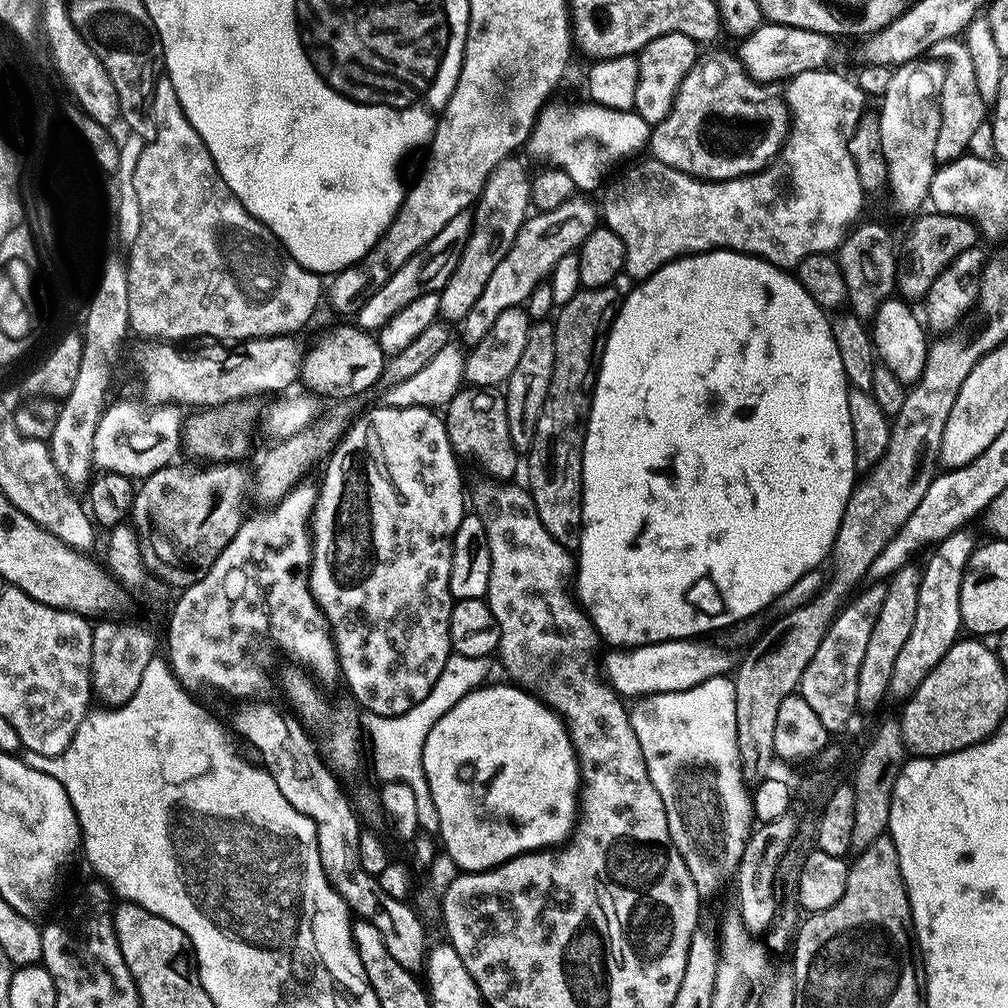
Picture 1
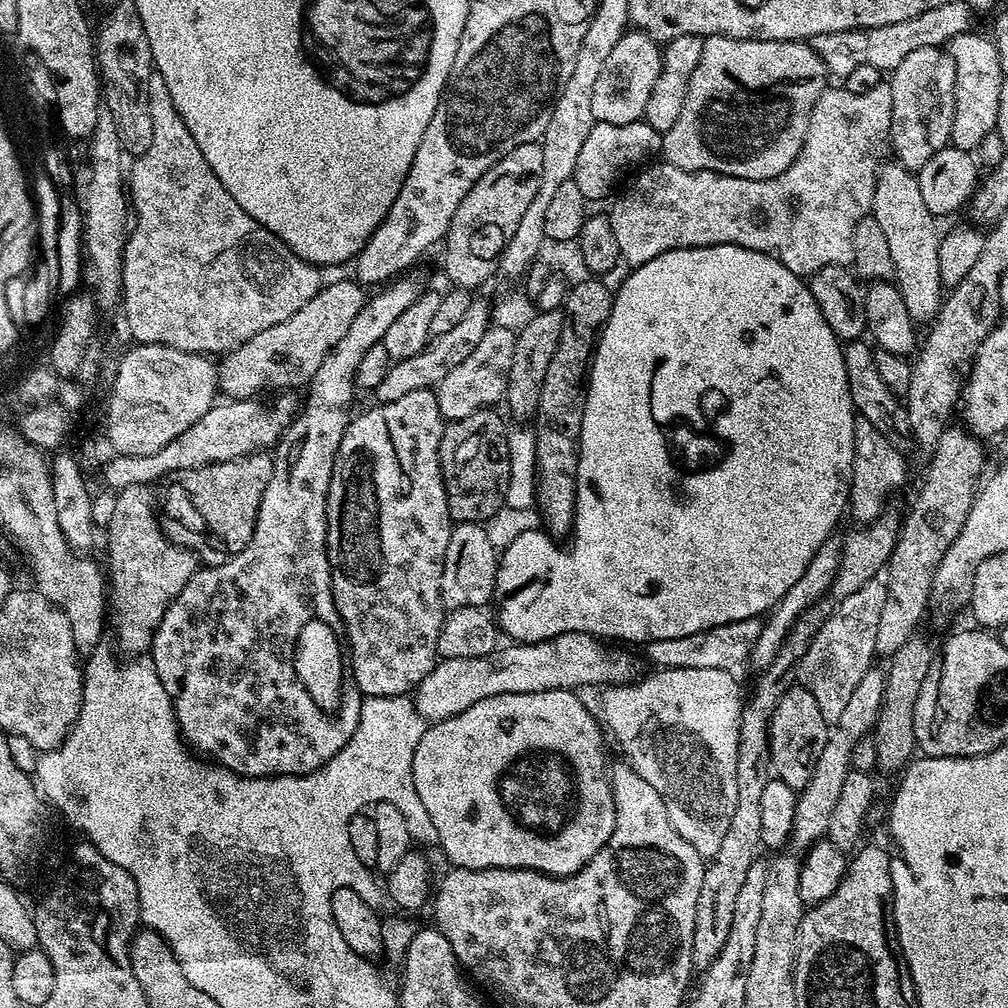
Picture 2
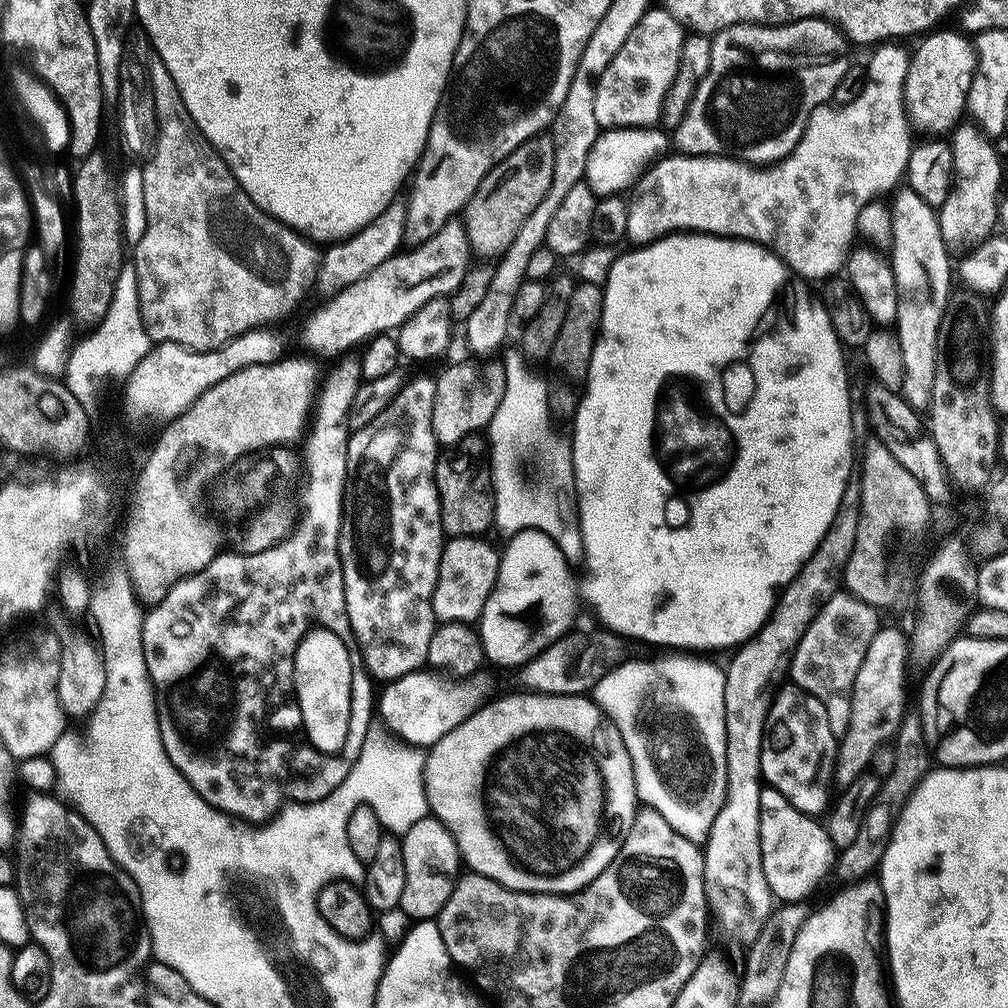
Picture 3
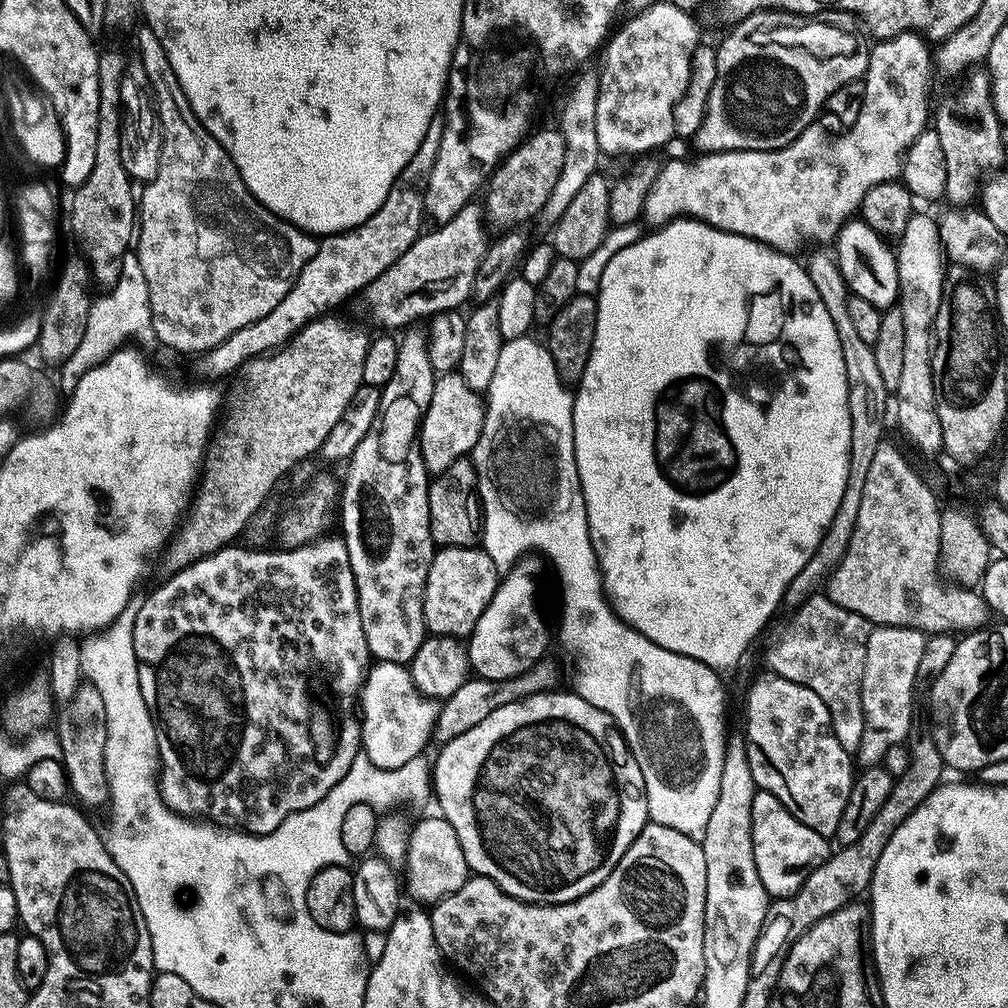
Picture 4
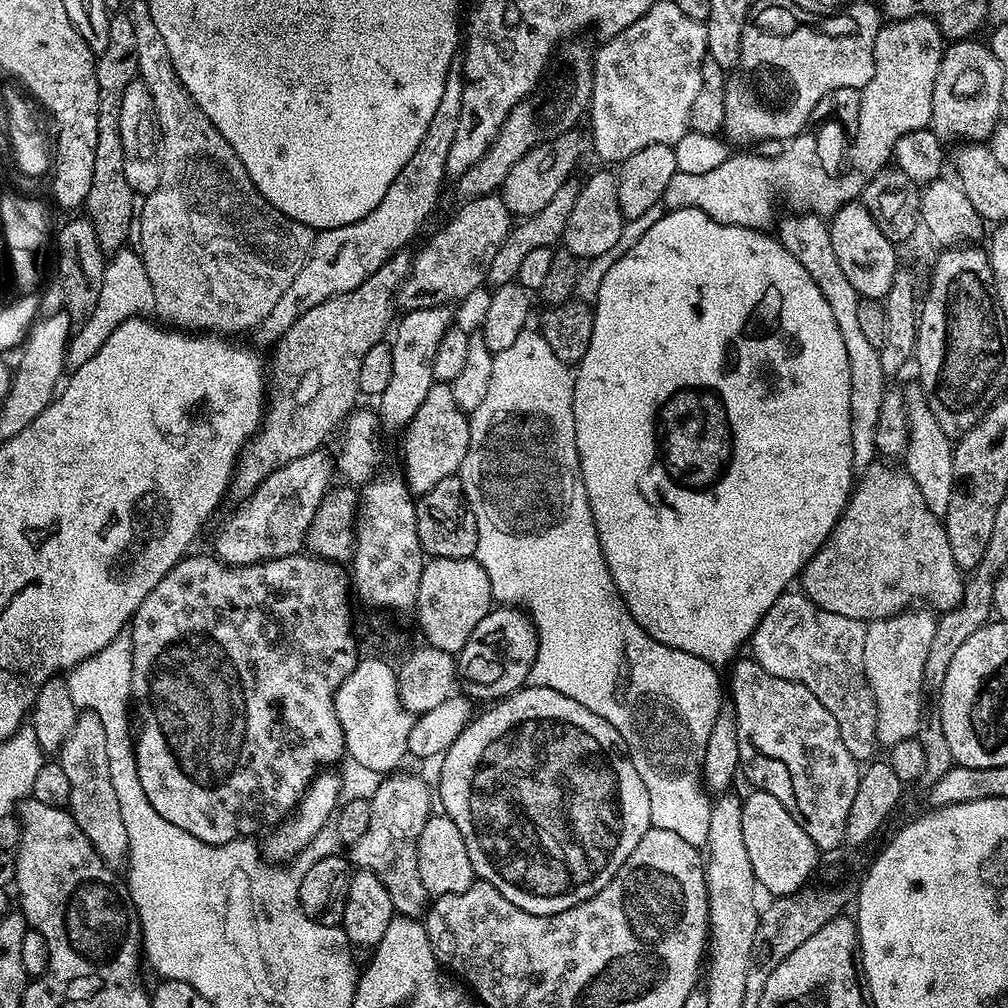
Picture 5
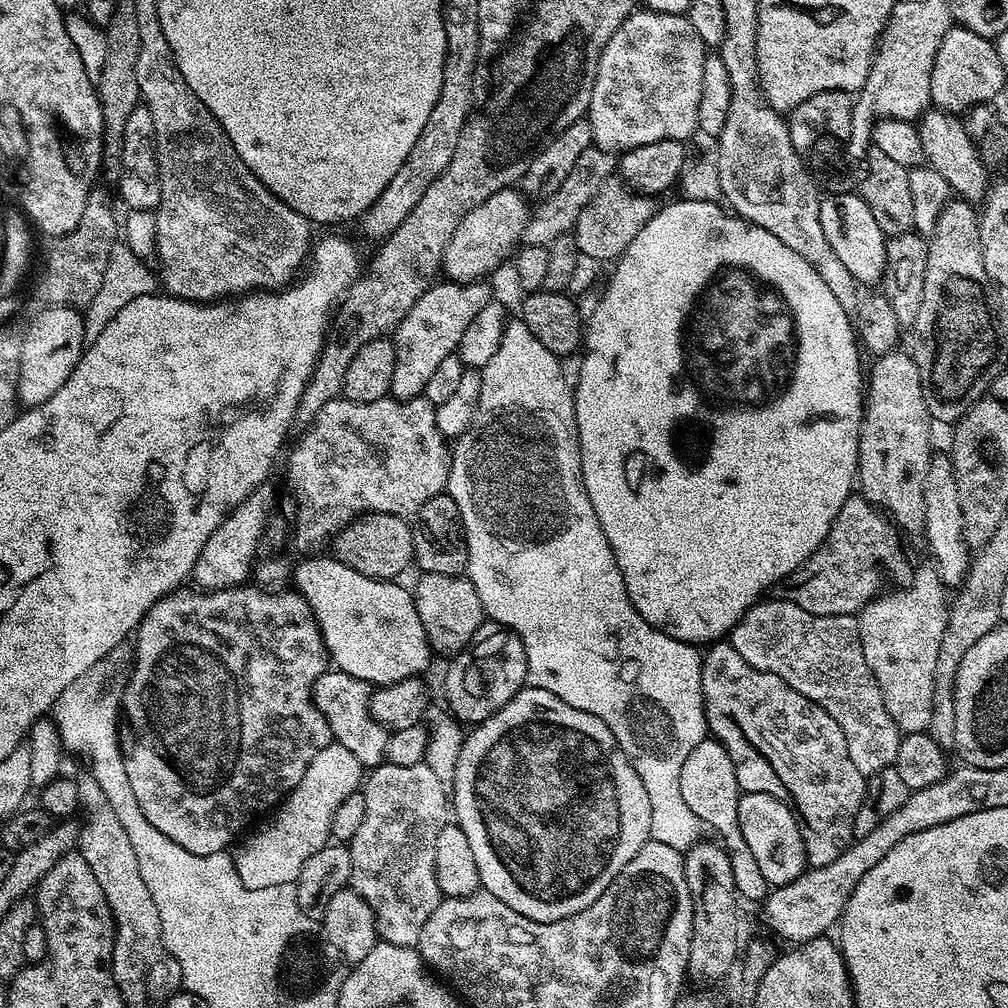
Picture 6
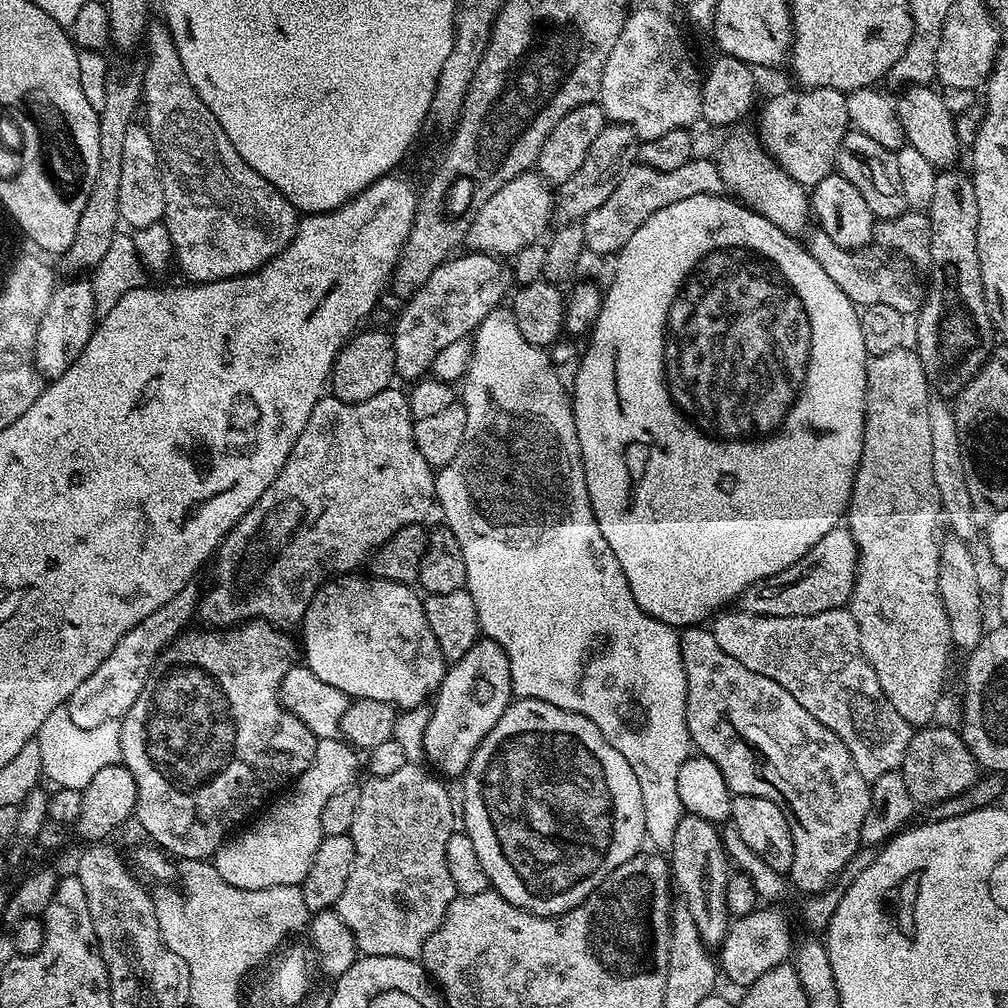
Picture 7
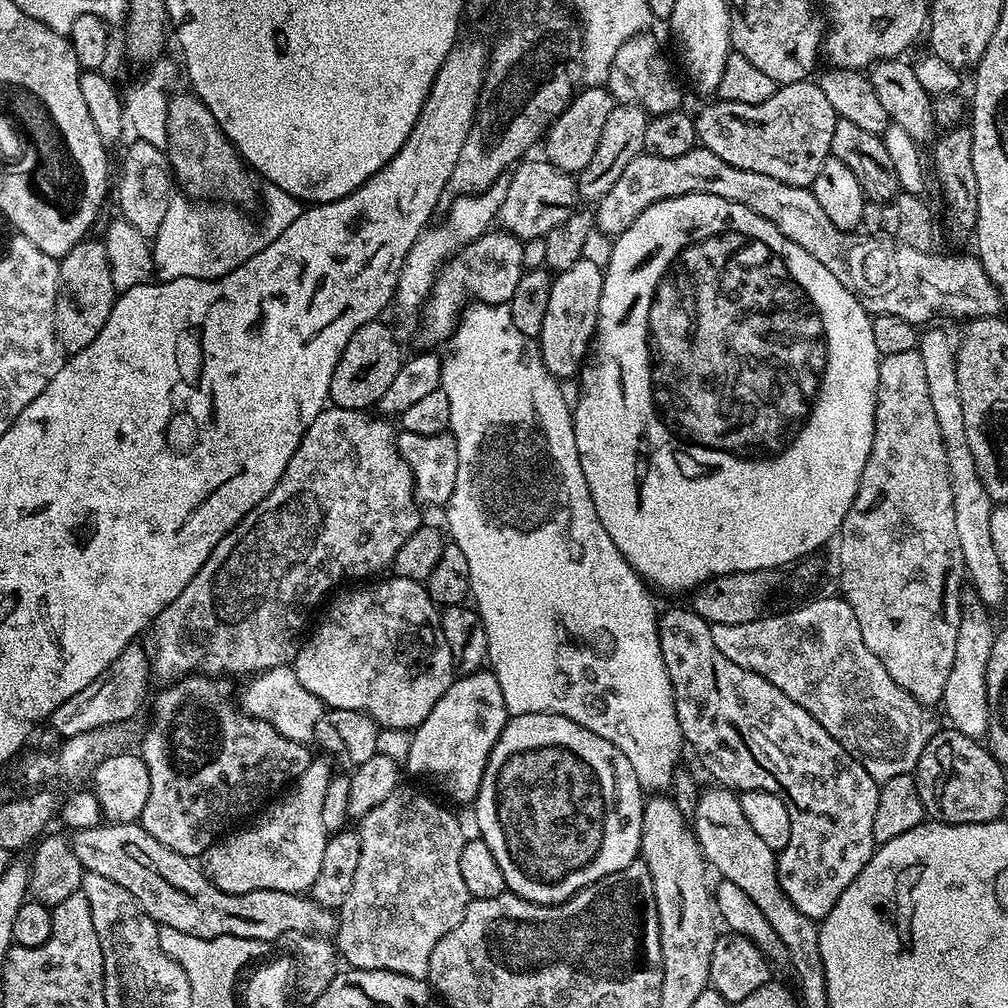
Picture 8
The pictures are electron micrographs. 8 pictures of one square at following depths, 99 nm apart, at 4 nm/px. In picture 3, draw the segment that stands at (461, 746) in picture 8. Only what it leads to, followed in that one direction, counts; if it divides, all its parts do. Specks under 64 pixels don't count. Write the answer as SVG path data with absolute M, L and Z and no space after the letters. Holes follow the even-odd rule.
M533 528L511 533L509 542L500 552L498 578L478 621L480 641L484 647L484 659L519 669L546 650L558 638L567 636L576 620L576 580L568 569L569 557L563 556L549 536Z

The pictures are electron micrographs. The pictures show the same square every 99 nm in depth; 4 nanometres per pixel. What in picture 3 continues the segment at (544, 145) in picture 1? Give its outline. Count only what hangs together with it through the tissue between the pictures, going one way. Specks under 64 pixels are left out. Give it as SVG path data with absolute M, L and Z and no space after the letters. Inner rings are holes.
M659 127L650 128L610 128L601 131L586 158L586 170L583 183L598 198L601 196L618 196L627 193L668 149L670 136Z

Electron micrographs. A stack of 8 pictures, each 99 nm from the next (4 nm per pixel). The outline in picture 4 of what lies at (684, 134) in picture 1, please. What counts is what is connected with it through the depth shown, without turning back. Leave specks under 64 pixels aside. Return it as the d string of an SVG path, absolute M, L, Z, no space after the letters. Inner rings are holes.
M755 12L741 24L731 25L727 29L728 37L718 44L714 86L710 86L702 124L694 137L701 153L769 152L784 148L814 123L834 90L867 73L870 48L854 33L832 24L812 24L816 22L796 22L800 24L793 28L764 28L772 18L772 12Z

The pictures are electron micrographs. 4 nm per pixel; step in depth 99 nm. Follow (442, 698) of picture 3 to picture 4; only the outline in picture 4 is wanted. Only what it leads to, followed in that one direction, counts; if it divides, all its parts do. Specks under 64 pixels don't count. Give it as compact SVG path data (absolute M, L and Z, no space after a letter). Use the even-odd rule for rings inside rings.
M376 662L365 675L358 712L363 755L379 768L397 768L425 751L428 739L431 741L436 731L440 704L416 688L405 665Z

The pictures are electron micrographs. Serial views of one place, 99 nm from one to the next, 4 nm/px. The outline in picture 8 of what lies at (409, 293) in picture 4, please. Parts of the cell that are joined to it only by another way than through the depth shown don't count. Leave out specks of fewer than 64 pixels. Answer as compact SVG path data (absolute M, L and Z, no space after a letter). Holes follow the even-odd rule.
M543 158L532 159L517 163L514 171L507 177L506 198L498 217L501 229L513 232L523 241L544 237L547 232L554 230L554 226L558 226L558 222L566 222L566 218L570 218L570 214L577 211L581 203L573 173L558 170Z

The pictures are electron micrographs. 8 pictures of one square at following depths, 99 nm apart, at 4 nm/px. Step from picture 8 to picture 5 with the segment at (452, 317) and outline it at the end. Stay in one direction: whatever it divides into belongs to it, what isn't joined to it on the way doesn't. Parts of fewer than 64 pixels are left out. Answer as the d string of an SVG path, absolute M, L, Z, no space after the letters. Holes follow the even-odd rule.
M448 306L438 308L419 308L413 312L405 311L404 317L397 319L394 331L390 336L392 353L394 354L394 371L390 373L390 383L378 397L378 420L388 428L403 430L418 414L418 406L426 402L426 394L430 394L433 386L432 360L438 354L438 342L453 327L453 309Z

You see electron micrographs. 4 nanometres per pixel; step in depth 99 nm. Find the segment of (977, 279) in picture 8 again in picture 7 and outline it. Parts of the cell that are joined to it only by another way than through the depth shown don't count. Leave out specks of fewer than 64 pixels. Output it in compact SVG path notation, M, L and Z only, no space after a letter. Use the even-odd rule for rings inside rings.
M693 158L686 162L686 166L678 166L678 170L654 170L645 164L633 162L620 173L610 198L606 198L606 202L602 202L602 206L598 206L598 210L590 210L590 214L582 221L585 249L589 253L597 252L600 256L610 255L609 257L611 257L613 254L619 253L620 248L626 246L626 242L630 242L634 230L638 230L638 226L642 226L642 222L646 222L646 218L650 218L650 214L658 214L658 210L662 210L662 206L674 206L674 202L682 202L682 198L719 196L725 191L725 188L717 161L712 158L710 160ZM818 226L813 227L803 237L802 243L816 259L818 266L822 266L822 270L826 270L826 274L830 274L834 286L838 286L842 290L842 294L846 294L852 299L853 304L857 306L870 304L894 306L894 310L905 314L915 314L920 311L920 305L924 303L926 288L925 285L924 288L920 285L920 280L916 277L917 269L911 263L901 263L899 259L889 258L887 255L884 255L885 257L875 256L872 250L843 248L835 244L830 239L830 234L826 234Z

